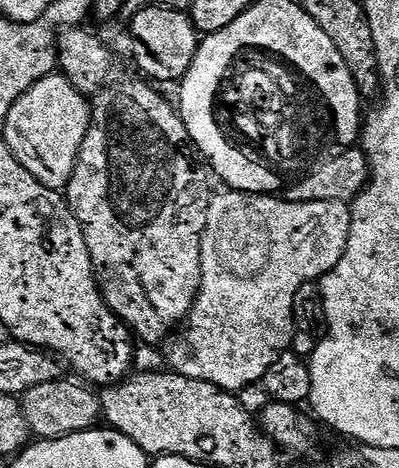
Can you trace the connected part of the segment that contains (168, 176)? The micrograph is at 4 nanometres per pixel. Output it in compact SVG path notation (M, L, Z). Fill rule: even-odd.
M113 81L102 87L98 94L92 96L93 125L87 129L87 137L81 146L81 155L77 159L77 168L67 188L67 198L70 209L81 222L83 237L87 241L87 249L93 258L93 274L97 277L97 286L101 289L101 296L105 298L105 303L120 317L122 323L138 340L141 338L145 343L163 342L162 344L164 344L188 320L189 310L192 309L193 301L201 288L201 242L207 225L211 198L210 176L200 162L197 164L193 160L195 151L189 140L189 124L181 120L178 108L174 104L172 107L156 91L156 86L145 83L116 83Z

